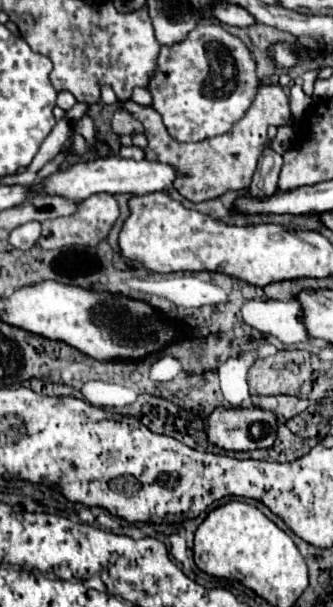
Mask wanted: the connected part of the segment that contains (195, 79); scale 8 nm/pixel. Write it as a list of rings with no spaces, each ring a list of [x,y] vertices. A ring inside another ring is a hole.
[[[198,24],[192,32],[188,32],[186,40],[162,46],[158,56],[158,72],[150,82],[150,94],[154,100],[152,108],[160,112],[172,138],[178,142],[200,142],[204,138],[228,132],[232,124],[248,110],[258,86],[260,82],[256,78],[256,64],[244,42],[228,34],[220,24]]]

